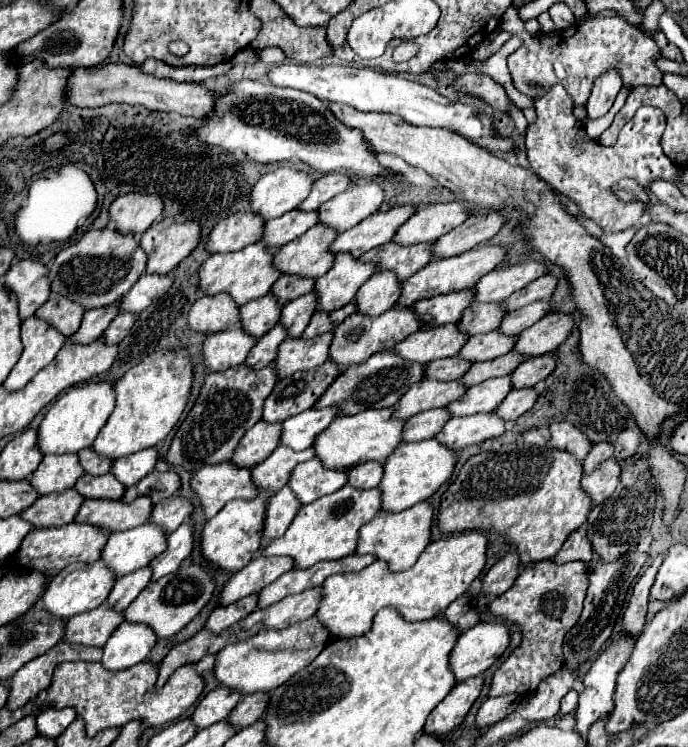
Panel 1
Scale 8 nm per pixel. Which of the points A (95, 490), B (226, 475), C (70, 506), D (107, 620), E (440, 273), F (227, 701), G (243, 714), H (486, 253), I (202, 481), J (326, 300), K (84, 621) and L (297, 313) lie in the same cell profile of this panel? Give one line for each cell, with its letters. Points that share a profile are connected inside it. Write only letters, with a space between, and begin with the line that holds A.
A
B I
C
D K
E H
F
G
J
L

